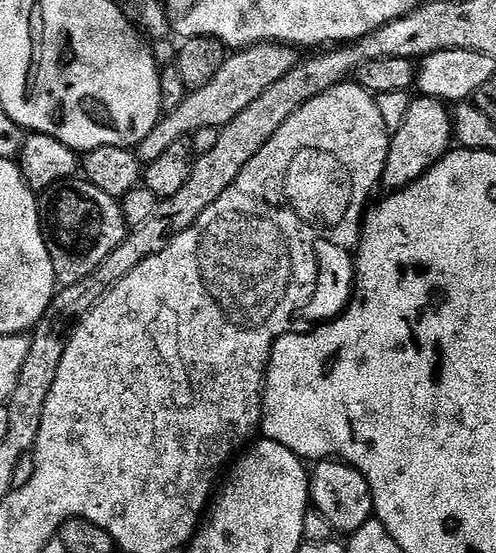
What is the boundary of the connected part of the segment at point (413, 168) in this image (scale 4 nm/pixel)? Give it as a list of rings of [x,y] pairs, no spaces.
[[[413,98],[408,104],[406,121],[402,121],[397,131],[391,132],[383,186],[388,186],[389,192],[409,187],[416,179],[421,179],[440,160],[441,155],[448,154],[453,143],[453,116],[449,108],[438,99]]]

